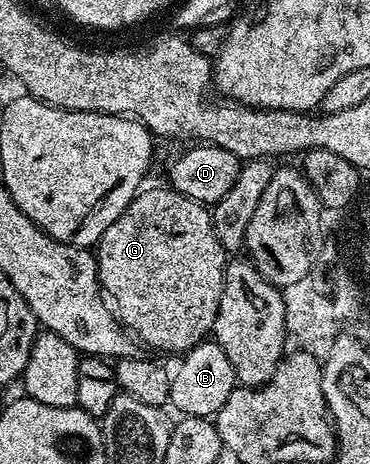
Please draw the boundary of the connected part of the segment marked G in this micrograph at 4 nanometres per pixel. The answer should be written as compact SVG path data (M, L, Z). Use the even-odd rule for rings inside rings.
M169 187L143 188L134 196L132 203L128 203L120 219L104 231L96 246L96 256L99 286L108 294L119 322L141 344L143 341L150 349L181 355L202 342L213 330L226 278L228 251L216 235L214 218L207 206Z

